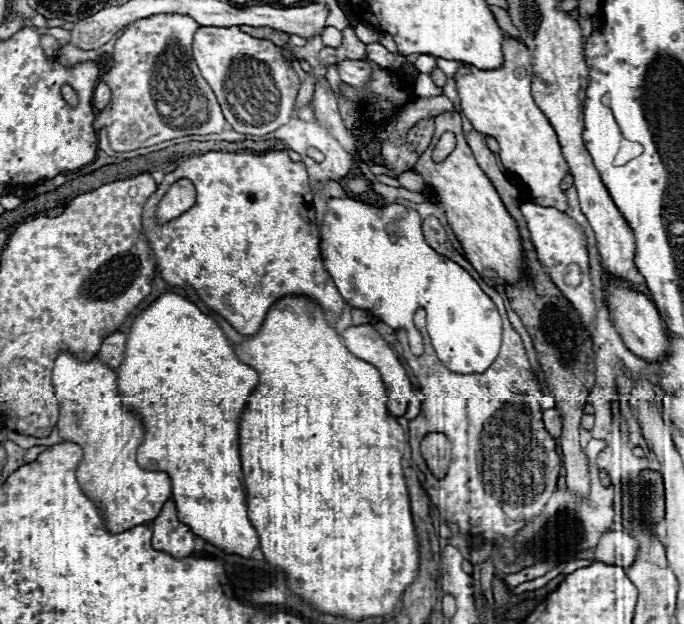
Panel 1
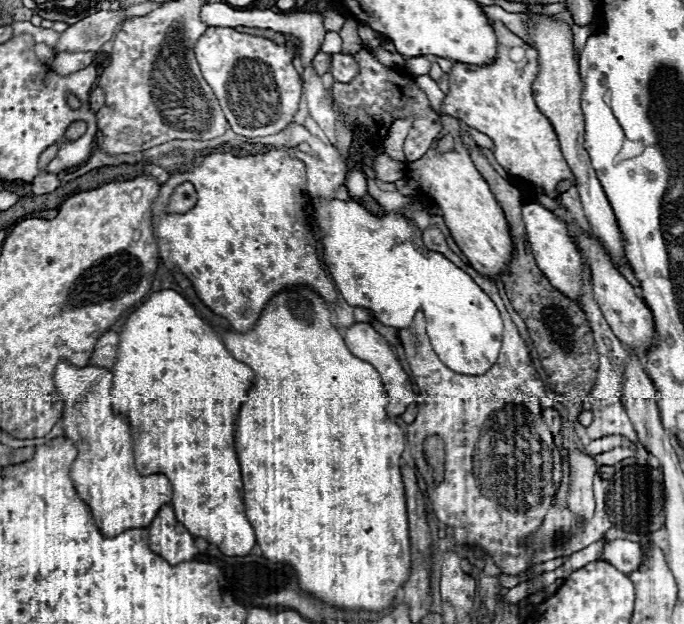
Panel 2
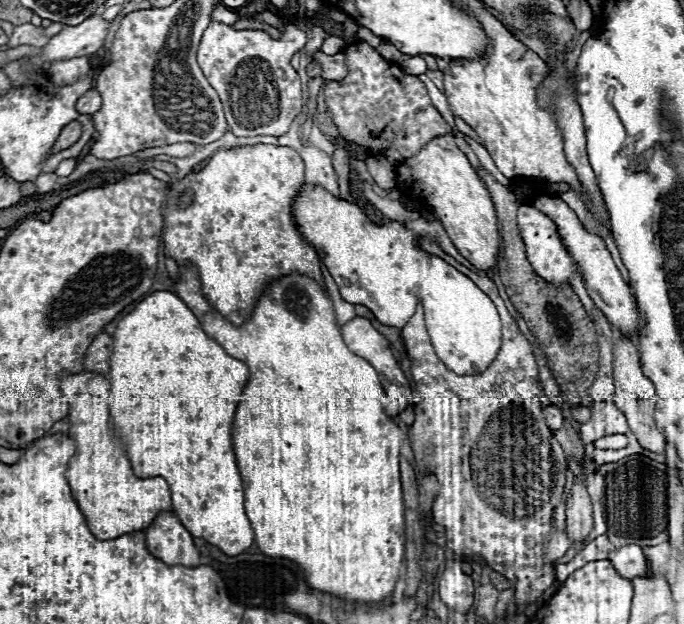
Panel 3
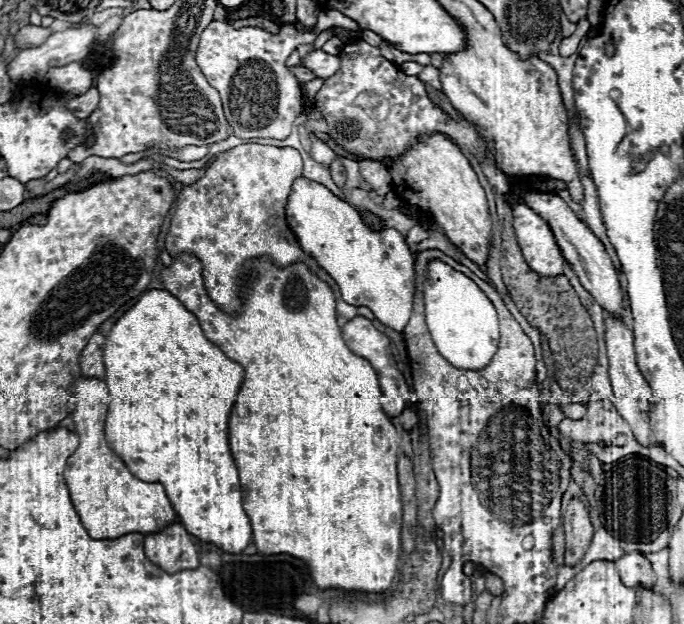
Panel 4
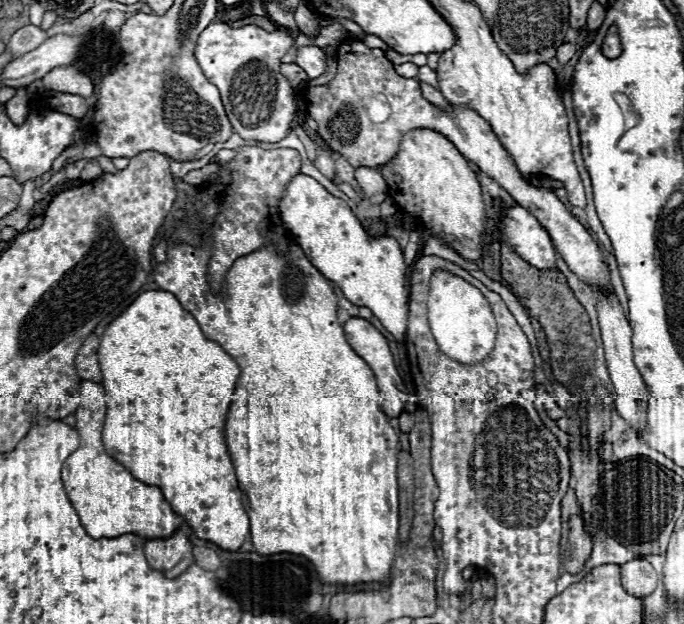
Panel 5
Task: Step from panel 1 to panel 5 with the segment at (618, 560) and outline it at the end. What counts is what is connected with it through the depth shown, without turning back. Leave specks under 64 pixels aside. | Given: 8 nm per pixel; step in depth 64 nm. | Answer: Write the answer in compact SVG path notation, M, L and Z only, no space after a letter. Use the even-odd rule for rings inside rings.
M638 558L622 564L622 586L630 594L636 594L636 598L650 596L656 584L658 584L658 576L648 560Z

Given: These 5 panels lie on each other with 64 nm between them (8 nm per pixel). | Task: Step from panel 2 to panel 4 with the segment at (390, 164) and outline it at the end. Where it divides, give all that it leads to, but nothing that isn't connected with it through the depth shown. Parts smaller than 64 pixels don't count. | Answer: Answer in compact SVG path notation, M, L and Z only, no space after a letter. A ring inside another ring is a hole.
M360 162L360 174L370 190L374 190L378 196L386 196L392 190L392 180L384 162Z

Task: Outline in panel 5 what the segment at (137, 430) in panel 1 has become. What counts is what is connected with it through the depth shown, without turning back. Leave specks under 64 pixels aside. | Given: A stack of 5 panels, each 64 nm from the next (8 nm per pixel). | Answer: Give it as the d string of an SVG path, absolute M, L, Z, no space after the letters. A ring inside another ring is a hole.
M94 382L80 386L80 410L76 410L76 430L80 434L80 448L68 456L62 468L62 482L66 494L76 508L82 526L92 538L118 538L122 534L136 534L144 540L170 538L186 522L172 512L160 488L136 480L124 466L112 460L102 446L102 426L106 416L106 394Z

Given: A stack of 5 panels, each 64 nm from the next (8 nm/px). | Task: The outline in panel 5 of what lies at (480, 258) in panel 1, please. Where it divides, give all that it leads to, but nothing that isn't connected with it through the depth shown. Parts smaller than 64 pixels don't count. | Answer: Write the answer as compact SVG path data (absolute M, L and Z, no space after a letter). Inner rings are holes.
M416 128L402 136L398 152L380 166L380 172L384 174L384 180L388 182L388 194L390 198L400 206L400 210L406 216L420 218L428 234L440 234L436 238L444 240L450 248L454 248L464 260L478 260L482 256L482 234L486 230L486 214L484 214L484 202L482 192L476 174L472 172L468 160L456 150L456 146L444 138L436 130L428 128Z

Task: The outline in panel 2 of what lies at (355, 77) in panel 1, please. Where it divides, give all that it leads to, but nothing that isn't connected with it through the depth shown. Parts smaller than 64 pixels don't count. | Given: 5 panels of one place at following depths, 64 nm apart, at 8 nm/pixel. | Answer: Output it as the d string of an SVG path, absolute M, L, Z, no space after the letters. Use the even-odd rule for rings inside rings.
M332 54L328 72L334 76L336 82L350 82L358 74L358 66L348 54Z

